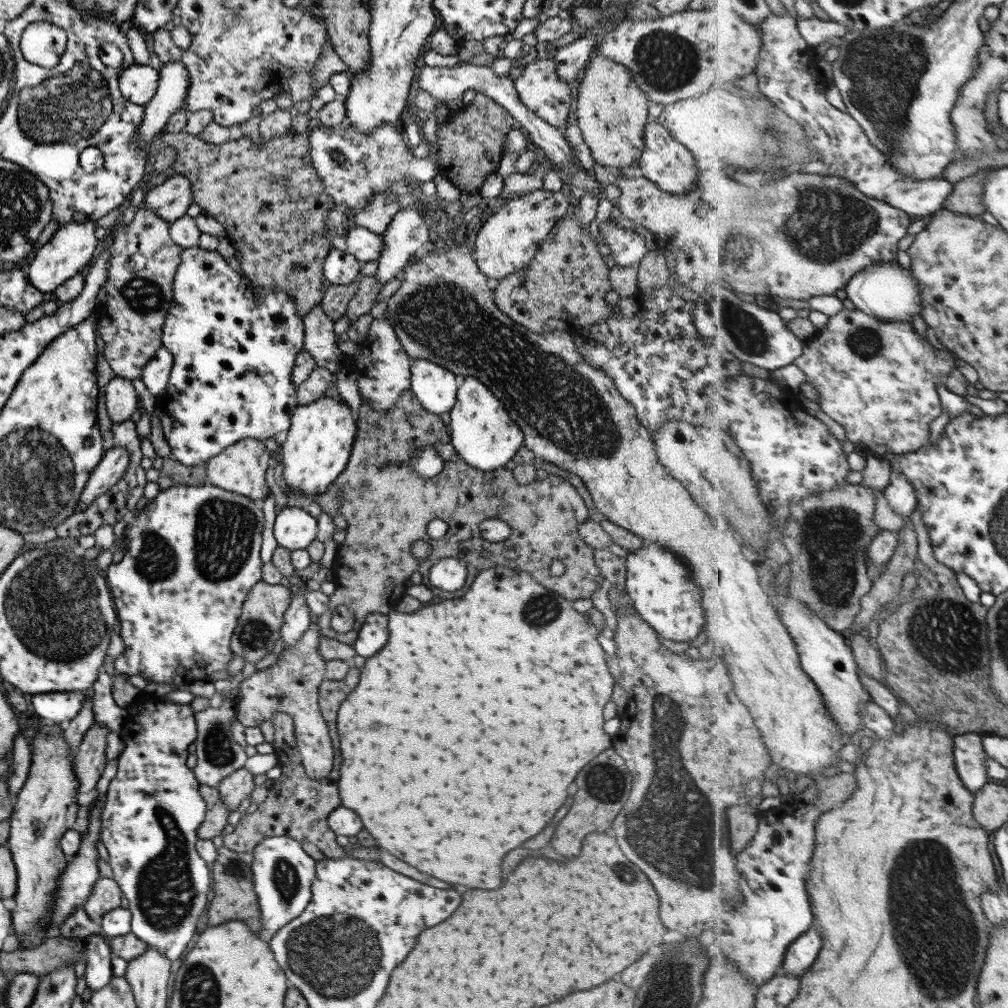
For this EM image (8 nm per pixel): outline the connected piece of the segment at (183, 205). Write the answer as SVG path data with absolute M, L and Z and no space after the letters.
M185 174L172 175L160 185L150 187L145 205L166 223L174 223L194 204L190 180Z

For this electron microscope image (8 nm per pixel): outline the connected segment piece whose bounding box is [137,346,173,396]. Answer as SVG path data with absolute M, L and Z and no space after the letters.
M162 346L146 363L137 381L144 383L150 394L158 396L168 384L172 367L173 356Z

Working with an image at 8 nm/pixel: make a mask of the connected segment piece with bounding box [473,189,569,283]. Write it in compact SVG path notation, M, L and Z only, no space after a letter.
M539 189L500 202L500 207L476 234L476 249L473 252L480 272L494 283L514 272L523 271L533 263L534 255L537 254L540 245L547 240L551 229L566 216L569 202L565 190L552 192Z

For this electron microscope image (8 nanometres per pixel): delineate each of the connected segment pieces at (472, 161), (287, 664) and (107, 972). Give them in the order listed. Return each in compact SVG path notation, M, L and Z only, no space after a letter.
M477 92L474 100L460 110L451 111L447 120L437 126L437 142L439 144L439 159L437 170L452 181L460 190L479 190L488 174L496 173L502 158L505 136L512 128L520 128L518 121L488 95Z
M312 623L311 627L302 635L302 638L294 646L286 646L278 657L278 661L266 669L256 671L248 679L242 680L239 685L239 694L234 699L237 718L245 727L258 726L264 720L272 720L276 712L286 712L292 717L295 725L296 747L301 754L301 763L305 768L305 773L314 780L326 778L332 770L332 746L330 746L330 736L326 721L321 715L319 708L319 687L325 679L326 660L320 654L321 631L317 624Z
M92 933L87 936L87 949L85 950L87 964L85 980L87 986L94 992L96 989L108 984L112 978L111 948L106 943L102 933Z

